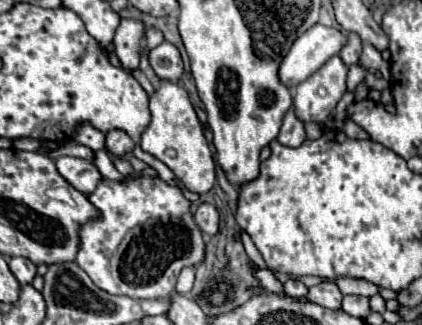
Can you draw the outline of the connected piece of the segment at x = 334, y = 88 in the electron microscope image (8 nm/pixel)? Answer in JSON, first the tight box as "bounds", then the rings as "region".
{"bounds":[294,55,348,123],"region":[[[334,55],[314,75],[296,87],[294,107],[302,121],[324,123],[334,111],[340,97],[346,93],[348,67]]]}

